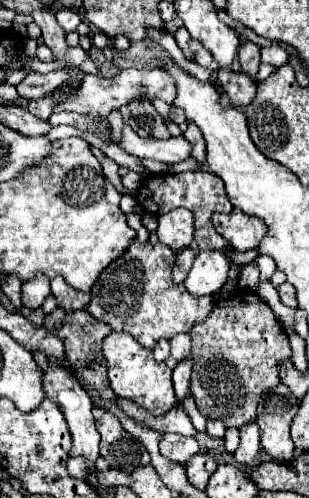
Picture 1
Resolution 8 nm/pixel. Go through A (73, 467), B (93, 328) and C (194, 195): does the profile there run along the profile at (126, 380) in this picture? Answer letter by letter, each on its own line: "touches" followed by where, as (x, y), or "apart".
A: apart
B: touches (105, 363)
C: apart

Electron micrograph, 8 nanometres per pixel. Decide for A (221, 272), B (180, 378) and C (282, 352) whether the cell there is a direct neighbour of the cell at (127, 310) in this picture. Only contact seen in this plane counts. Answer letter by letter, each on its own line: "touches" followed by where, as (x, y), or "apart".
A: touches (194, 295)
B: apart
C: touches (205, 318)

